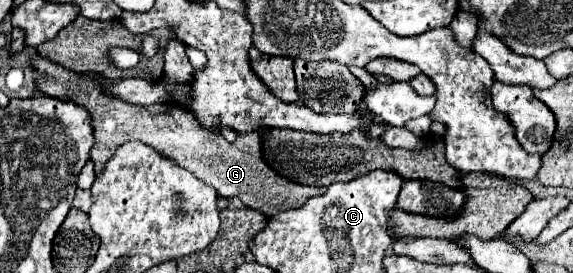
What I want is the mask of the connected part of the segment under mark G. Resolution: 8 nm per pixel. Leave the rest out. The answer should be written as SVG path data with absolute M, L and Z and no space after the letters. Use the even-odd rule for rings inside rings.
M34 52L30 58L30 66L34 68L36 76L36 88L50 96L64 102L74 102L78 106L86 106L90 110L90 120L94 122L94 146L90 150L90 158L96 166L96 174L102 172L108 158L116 152L118 146L130 140L140 140L144 144L150 144L158 154L164 158L174 160L184 170L192 172L198 180L204 184L216 188L216 192L222 198L238 196L248 208L262 210L266 216L278 214L282 210L292 210L294 206L304 204L310 196L322 194L324 188L310 188L296 182L290 182L282 176L278 176L260 156L262 140L258 132L250 134L238 134L236 142L228 142L224 136L210 136L212 130L206 130L196 118L194 112L186 110L184 106L178 106L174 102L166 104L152 104L152 106L136 106L130 102L124 102L116 98L114 94L106 92L100 84L90 82L78 76L72 70L66 70L62 66L56 66L56 62L46 60L46 56Z

